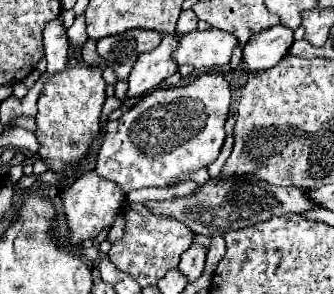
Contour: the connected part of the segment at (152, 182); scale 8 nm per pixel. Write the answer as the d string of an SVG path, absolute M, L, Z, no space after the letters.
M204 74L186 86L162 88L144 96L120 120L106 124L96 172L116 182L126 194L136 188L170 186L188 172L212 164L224 144L230 88L220 74Z

